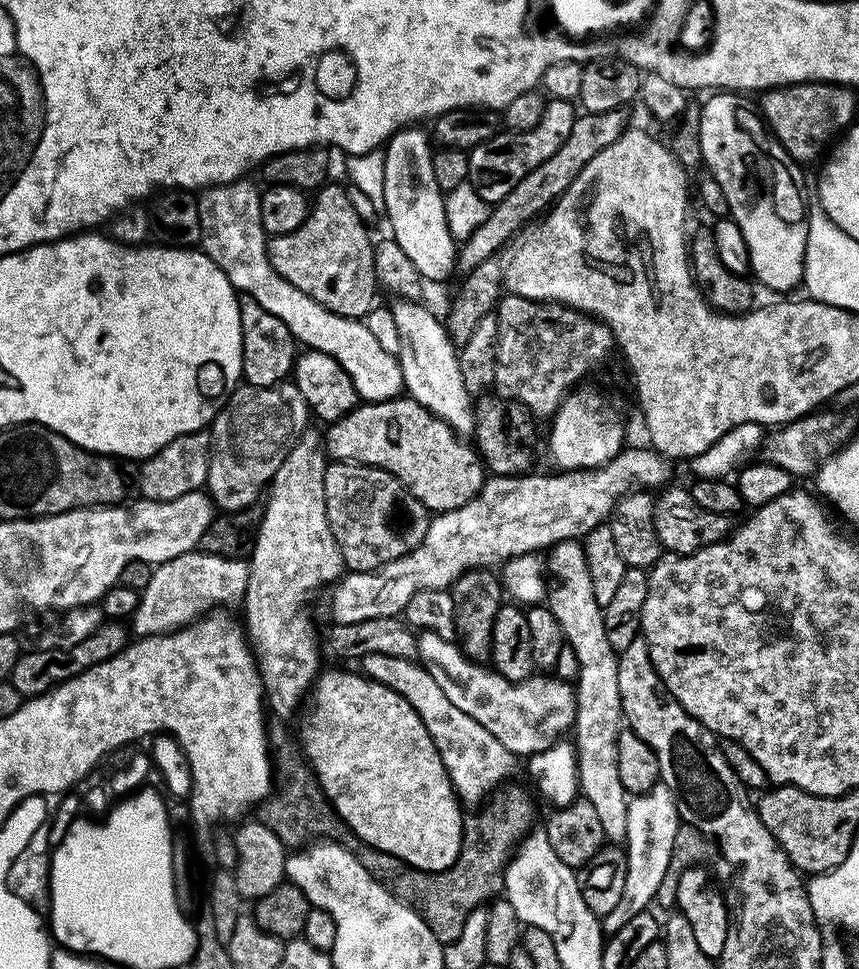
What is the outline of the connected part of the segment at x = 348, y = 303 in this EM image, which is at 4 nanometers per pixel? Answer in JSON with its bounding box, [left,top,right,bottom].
[268,182,378,320]

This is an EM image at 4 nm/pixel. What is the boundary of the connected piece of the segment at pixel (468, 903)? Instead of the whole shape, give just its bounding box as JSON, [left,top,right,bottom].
[254,722,532,945]

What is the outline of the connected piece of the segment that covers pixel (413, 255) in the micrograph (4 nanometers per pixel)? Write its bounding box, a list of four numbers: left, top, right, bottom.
[383,126,458,283]

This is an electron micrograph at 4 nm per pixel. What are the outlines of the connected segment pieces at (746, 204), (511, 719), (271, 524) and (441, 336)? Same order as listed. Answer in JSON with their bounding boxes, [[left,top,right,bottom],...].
[[702,90,810,294],[416,631,576,758],[242,431,346,718],[390,299,476,438]]

